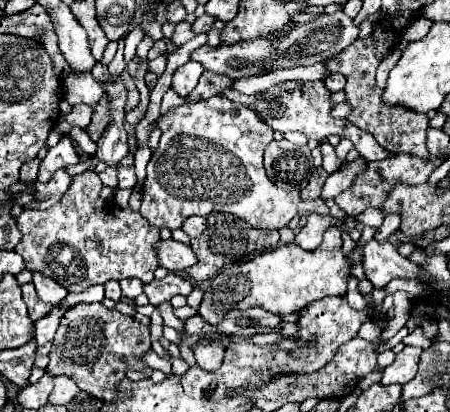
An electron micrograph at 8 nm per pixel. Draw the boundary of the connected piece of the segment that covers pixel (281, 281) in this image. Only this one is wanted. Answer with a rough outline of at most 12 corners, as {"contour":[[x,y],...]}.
{"contour":[[341,231],[305,251],[295,243],[219,273],[199,305],[217,325],[231,309],[287,315],[347,293]]}

